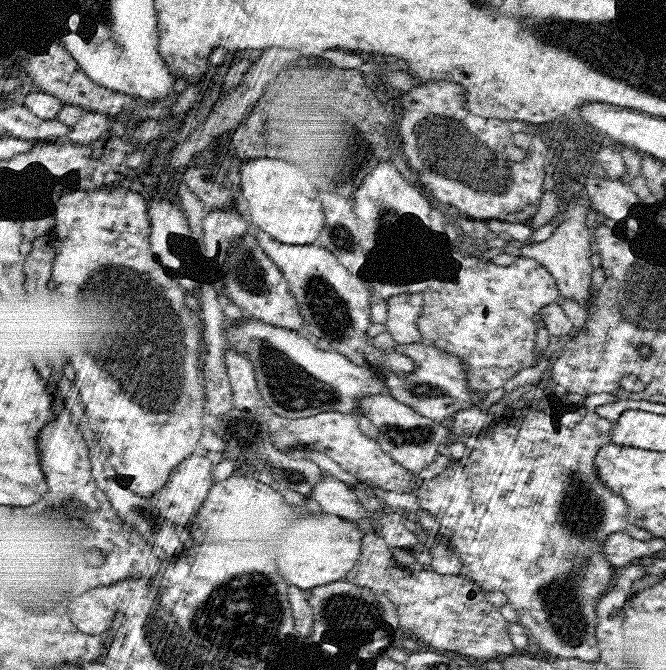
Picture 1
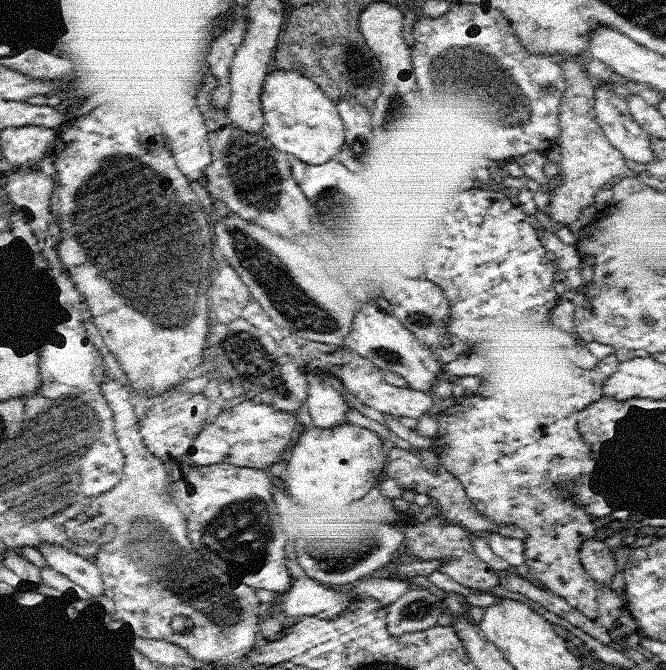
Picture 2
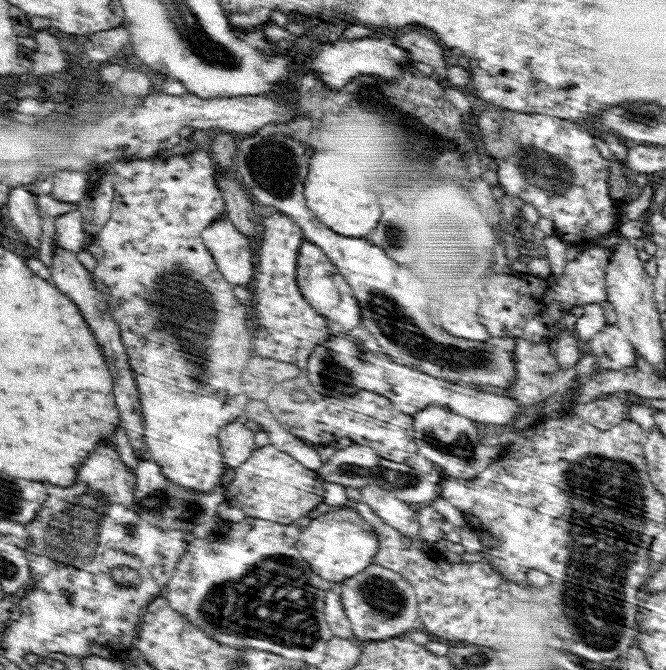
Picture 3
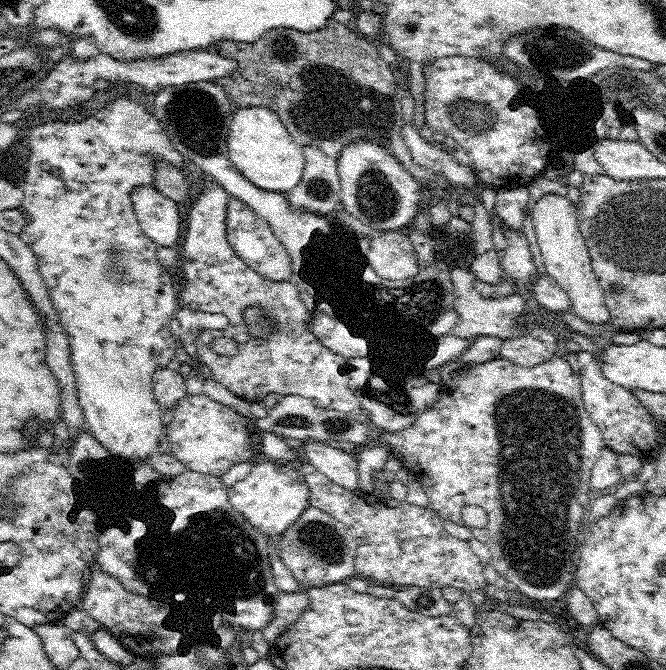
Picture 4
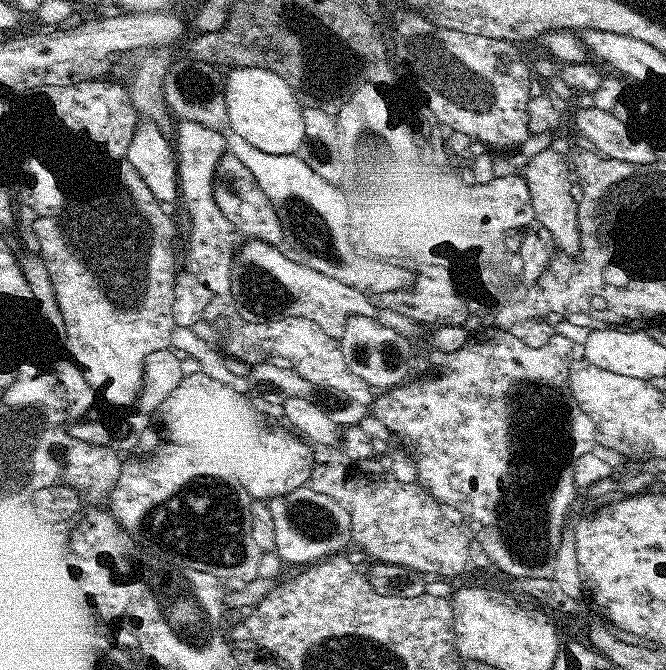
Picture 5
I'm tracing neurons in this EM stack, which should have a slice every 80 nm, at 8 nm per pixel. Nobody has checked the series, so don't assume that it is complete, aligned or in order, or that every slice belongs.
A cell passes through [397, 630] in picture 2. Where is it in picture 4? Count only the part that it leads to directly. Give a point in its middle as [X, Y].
[429, 602]

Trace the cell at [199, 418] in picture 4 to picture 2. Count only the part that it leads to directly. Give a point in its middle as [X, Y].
[253, 436]

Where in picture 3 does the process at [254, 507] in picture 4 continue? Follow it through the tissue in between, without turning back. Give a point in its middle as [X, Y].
[340, 545]

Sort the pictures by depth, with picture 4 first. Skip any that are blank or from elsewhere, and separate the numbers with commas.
4, 3, 5, 1, 2

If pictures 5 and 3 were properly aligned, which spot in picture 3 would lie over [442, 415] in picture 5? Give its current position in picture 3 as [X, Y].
[517, 496]

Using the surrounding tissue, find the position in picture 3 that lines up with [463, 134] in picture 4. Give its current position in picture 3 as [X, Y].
[539, 194]

